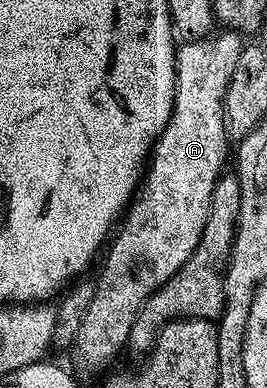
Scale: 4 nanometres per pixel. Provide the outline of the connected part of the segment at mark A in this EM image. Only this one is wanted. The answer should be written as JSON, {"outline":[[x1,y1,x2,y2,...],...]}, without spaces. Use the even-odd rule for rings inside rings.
{"outline":[[221,29,210,33,203,39,190,39,182,42,175,51,175,78,173,80,173,114,169,124,158,134,147,170,139,184,135,198,128,204,107,250,104,252,105,264,101,267,101,276,95,279,91,305,79,321,79,333,73,339,71,352,77,367,81,371,104,372,109,362,116,357,129,341,131,325,142,302,153,291,168,281,179,268,192,257,207,220,208,203,212,190,222,174,221,166,225,163,225,101,229,89,229,78,235,73,235,61,243,39,238,32]]}

